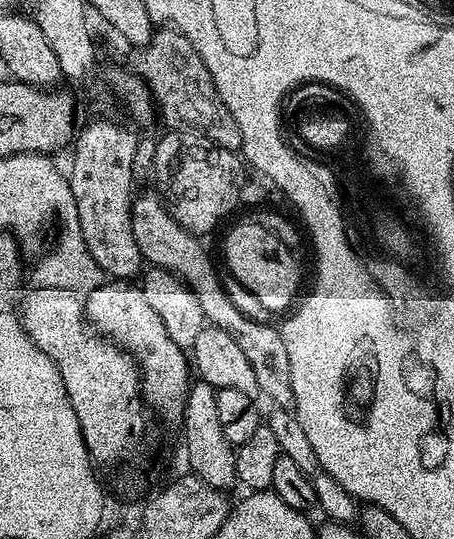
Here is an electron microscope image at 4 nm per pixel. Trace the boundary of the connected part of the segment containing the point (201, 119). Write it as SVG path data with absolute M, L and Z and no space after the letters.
M159 29L151 40L138 48L134 74L138 75L151 91L152 100L163 119L172 128L187 128L202 133L220 147L238 152L241 148L241 129L233 121L233 113L221 101L217 85L205 65L203 58L189 45L189 41L174 29Z

